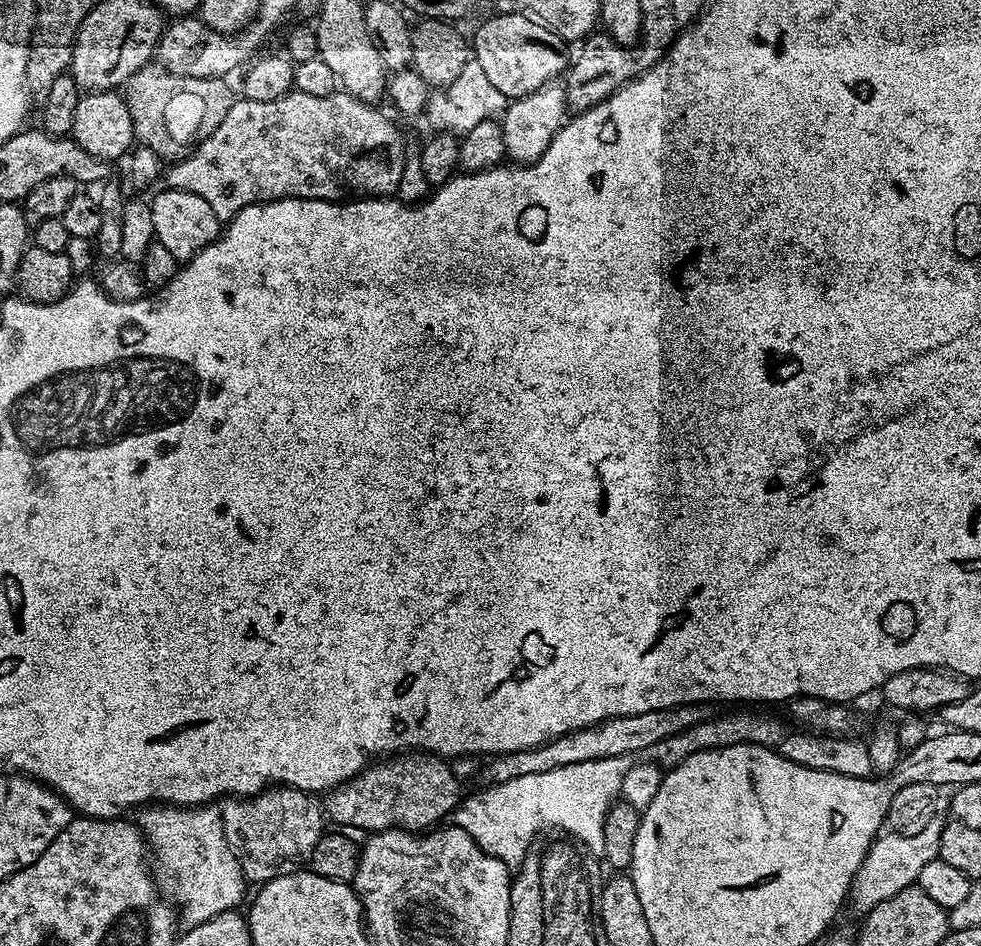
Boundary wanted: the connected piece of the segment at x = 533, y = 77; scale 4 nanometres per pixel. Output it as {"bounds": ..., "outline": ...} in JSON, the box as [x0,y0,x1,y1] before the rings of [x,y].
{"bounds":[474,14,570,98],"outline":[[[492,14],[476,32],[474,58],[505,98],[519,98],[555,81],[559,77],[556,75],[569,67],[570,56],[564,53],[564,48],[565,41],[546,30],[546,26],[530,22],[530,18]]]}

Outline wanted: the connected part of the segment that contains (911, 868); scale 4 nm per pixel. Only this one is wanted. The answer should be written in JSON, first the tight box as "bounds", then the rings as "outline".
{"bounds":[850,818,945,914],"outline":[[[937,818],[930,822],[919,834],[898,834],[891,830],[885,831],[876,837],[872,849],[866,854],[858,874],[852,879],[852,891],[850,893],[850,906],[867,914],[878,902],[886,902],[886,898],[894,898],[898,890],[906,890],[916,884],[918,874],[928,863],[938,859],[940,854],[940,839],[945,821]]]}

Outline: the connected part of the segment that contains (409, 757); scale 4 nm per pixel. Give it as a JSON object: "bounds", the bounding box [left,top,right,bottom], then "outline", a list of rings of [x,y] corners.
{"bounds":[322,750,462,834],"outline":[[[419,750],[393,755],[332,789],[323,797],[322,811],[329,821],[361,828],[367,834],[394,827],[423,833],[448,818],[462,799],[460,780],[448,764],[447,759]]]}

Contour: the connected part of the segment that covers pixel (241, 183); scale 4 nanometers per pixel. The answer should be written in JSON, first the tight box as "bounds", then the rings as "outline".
{"bounds":[162,90,406,222],"outline":[[[293,90],[274,102],[254,102],[243,98],[237,99],[235,102],[227,105],[225,112],[228,113],[217,122],[216,129],[208,137],[205,135],[197,143],[196,147],[192,149],[187,158],[167,165],[166,171],[162,176],[163,183],[170,188],[198,194],[198,198],[203,198],[206,201],[210,206],[210,210],[214,210],[214,214],[221,222],[232,220],[246,206],[265,204],[271,200],[335,200],[340,202],[345,198],[355,196],[360,198],[391,197],[400,186],[406,151],[404,152],[404,140],[400,137],[399,130],[378,109],[379,107],[355,100],[354,97],[349,96],[343,90],[332,92],[326,98],[314,98],[310,94],[302,94]]]}

